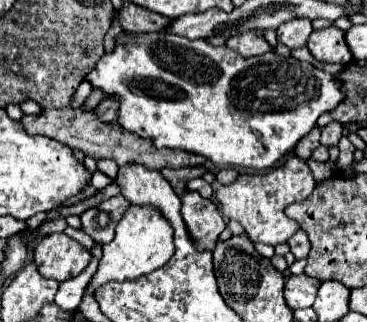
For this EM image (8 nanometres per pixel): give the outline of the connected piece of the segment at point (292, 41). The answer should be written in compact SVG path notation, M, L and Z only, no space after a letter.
M297 18L293 22L285 22L285 26L277 28L277 40L281 44L285 44L289 50L295 50L295 48L303 48L307 44L307 38L311 32L313 32L311 20Z

